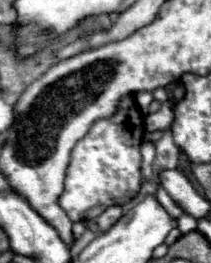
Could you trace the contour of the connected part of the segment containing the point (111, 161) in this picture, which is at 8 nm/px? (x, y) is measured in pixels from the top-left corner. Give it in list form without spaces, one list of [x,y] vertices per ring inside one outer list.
[[[126,97],[118,105],[118,113],[110,119],[96,121],[86,137],[82,137],[72,149],[72,159],[66,169],[64,193],[58,205],[66,211],[70,221],[90,221],[100,215],[100,211],[112,205],[124,205],[134,199],[140,191],[140,145],[144,139],[142,115],[134,99]]]

